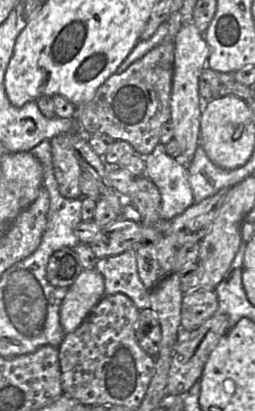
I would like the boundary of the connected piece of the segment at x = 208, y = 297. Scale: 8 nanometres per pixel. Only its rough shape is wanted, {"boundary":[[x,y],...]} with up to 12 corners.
{"boundary":[[215,289],[183,295],[181,330],[191,332],[218,308]]}

